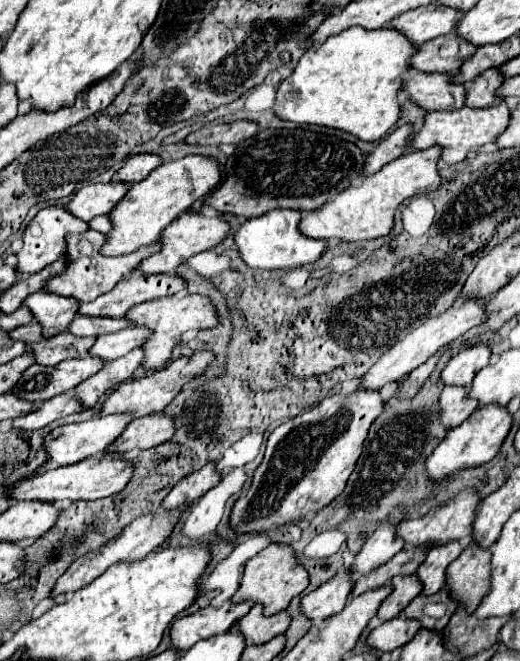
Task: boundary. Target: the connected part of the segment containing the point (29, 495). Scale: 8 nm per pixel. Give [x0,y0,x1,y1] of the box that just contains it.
[7,455,131,503]

